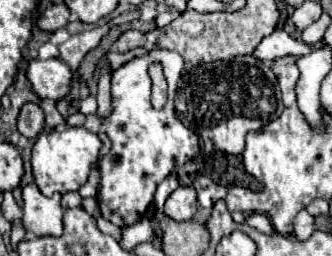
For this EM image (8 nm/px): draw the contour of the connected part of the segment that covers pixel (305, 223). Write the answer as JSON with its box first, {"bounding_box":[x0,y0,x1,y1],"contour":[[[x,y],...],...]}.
{"bounding_box":[294,210,314,240],"contour":[[[300,210],[298,216],[294,218],[294,236],[298,240],[308,240],[312,232],[314,232],[314,218],[306,210]]]}

